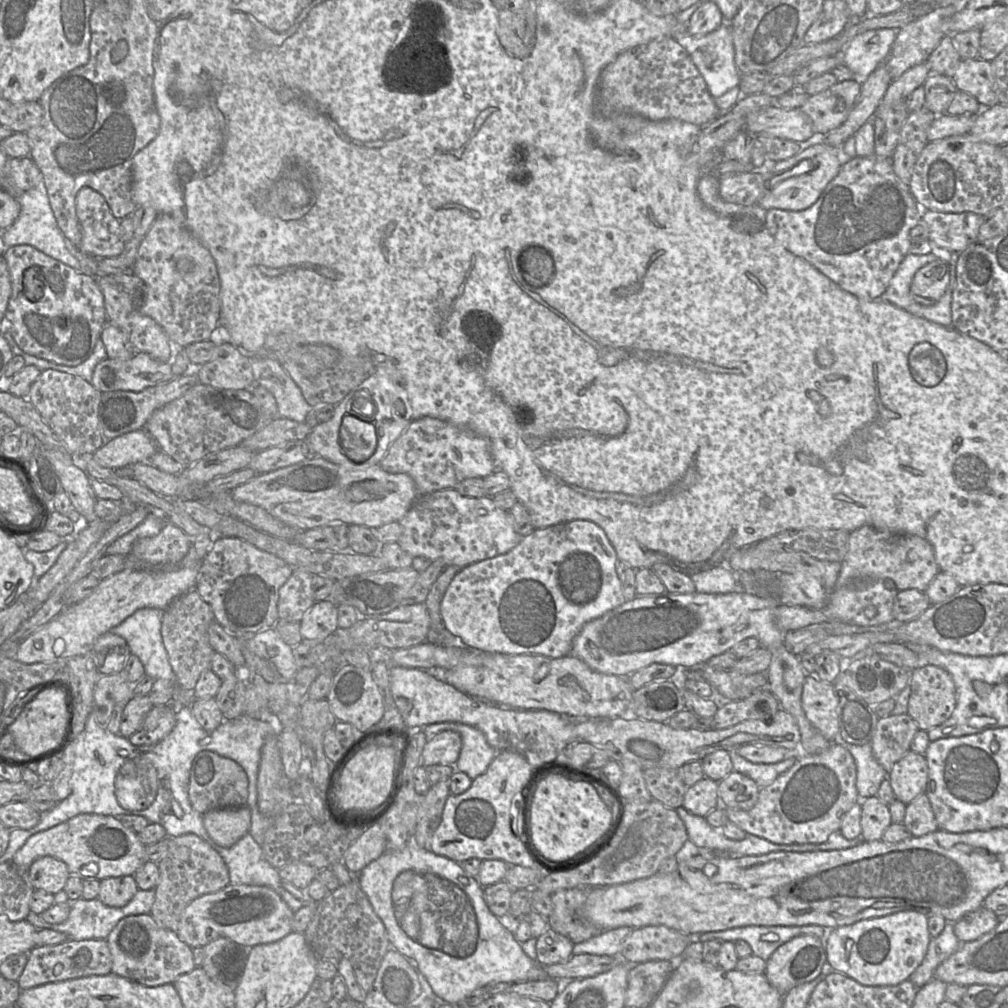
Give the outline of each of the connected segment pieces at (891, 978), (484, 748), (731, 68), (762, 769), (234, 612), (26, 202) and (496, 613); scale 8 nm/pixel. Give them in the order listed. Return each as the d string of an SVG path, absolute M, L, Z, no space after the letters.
M900 911L831 930L826 936L827 962L833 970L847 975L862 985L895 986L907 980L919 967L926 956L930 940L926 915L917 911Z
M456 722L434 723L423 728L427 741L445 730L455 731L462 738L462 747L454 765L455 769L466 773L472 780L483 774L497 754L488 744L485 735L473 726Z
M724 23L715 31L701 37L692 37L688 33L677 32L675 39L690 55L714 99L739 85L740 73L735 65L733 36L729 23Z
M737 751L730 752L733 769L751 778L760 788L772 784L782 773L789 770L797 761L796 757L789 757L773 764L756 764L743 758Z
M216 537L211 551L202 560L195 589L210 605L215 620L232 636L248 639L256 633L275 628L279 621L279 590L290 578L293 569L284 560L236 537Z
M44 182L25 191L17 198L21 206L20 214L12 226L1 232L1 237L7 248L17 245L30 245L51 258L82 272L82 266L77 258L78 251L60 231L51 209Z
M572 520L535 529L509 552L493 558L485 559L462 568L451 581L441 602L441 616L444 628L453 636L459 637L468 648L475 648L486 653L505 655L535 654L549 658L560 658L570 654L572 641L583 625L590 620L602 616L626 602L622 593L621 582L616 573L616 551L604 530L592 521Z

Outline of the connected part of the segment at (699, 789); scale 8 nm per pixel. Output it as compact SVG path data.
M703 778L688 788L684 796L683 808L696 816L707 816L720 805L717 790L717 781Z

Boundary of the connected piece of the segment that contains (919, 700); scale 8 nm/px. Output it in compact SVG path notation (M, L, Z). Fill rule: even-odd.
M926 665L910 673L911 693L907 714L916 722L919 730L928 731L945 722L956 707L956 687L954 680L945 669Z

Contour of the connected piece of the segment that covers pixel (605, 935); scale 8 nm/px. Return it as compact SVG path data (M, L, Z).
M623 926L606 930L584 942L574 944L573 955L594 954L600 956L618 957L624 941L631 935L634 928Z

